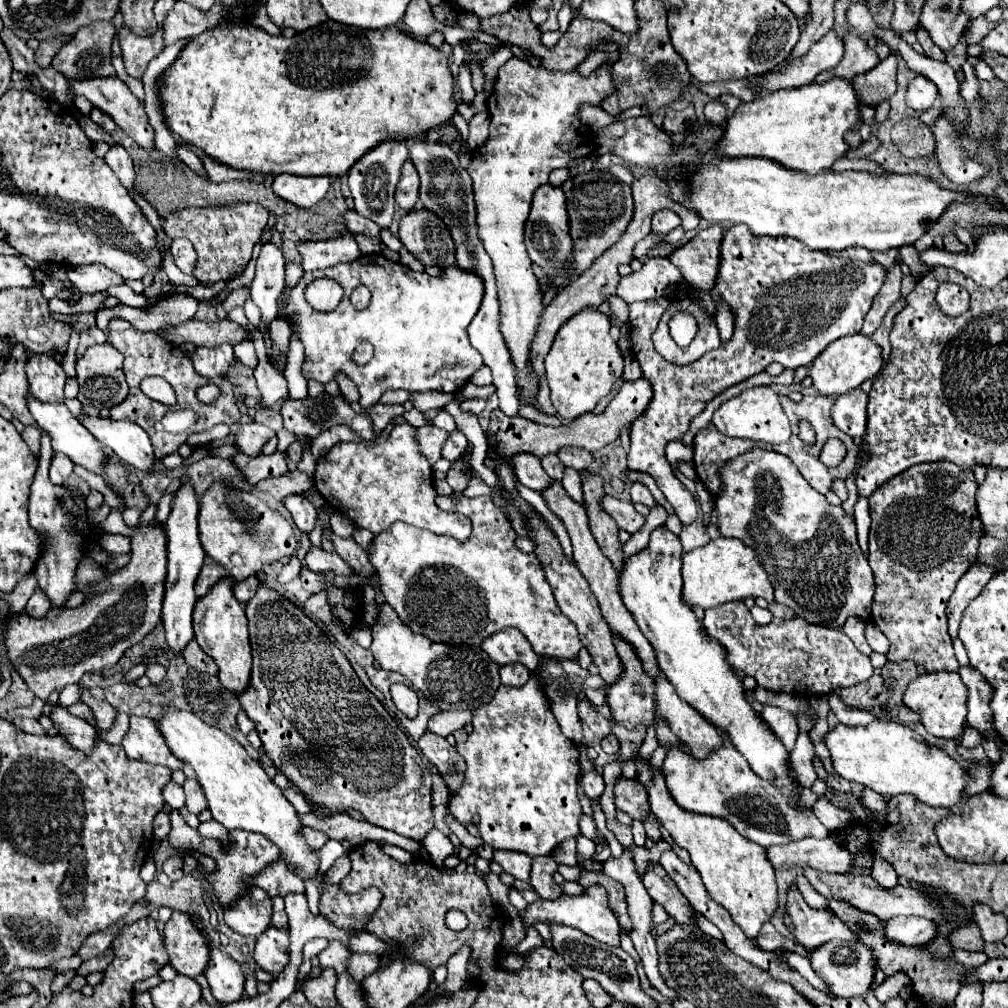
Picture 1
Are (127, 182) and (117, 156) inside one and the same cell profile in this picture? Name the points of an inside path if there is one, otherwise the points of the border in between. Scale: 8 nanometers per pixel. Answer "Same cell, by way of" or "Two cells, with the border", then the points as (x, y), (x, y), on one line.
Same cell, by way of (124, 161)

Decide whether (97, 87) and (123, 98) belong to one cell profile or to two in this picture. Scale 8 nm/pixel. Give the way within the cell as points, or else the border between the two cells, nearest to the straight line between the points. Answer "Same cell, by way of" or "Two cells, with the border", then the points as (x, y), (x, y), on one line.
Same cell, by way of (121, 96)

